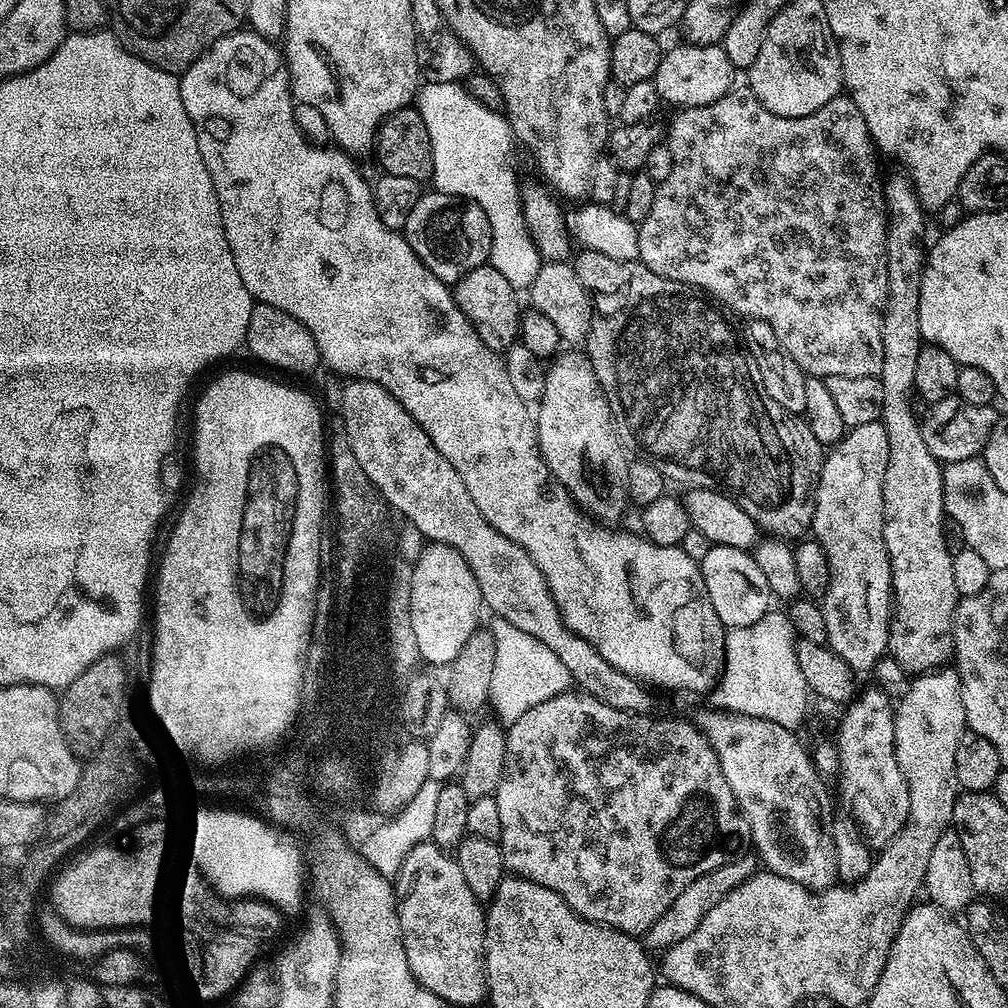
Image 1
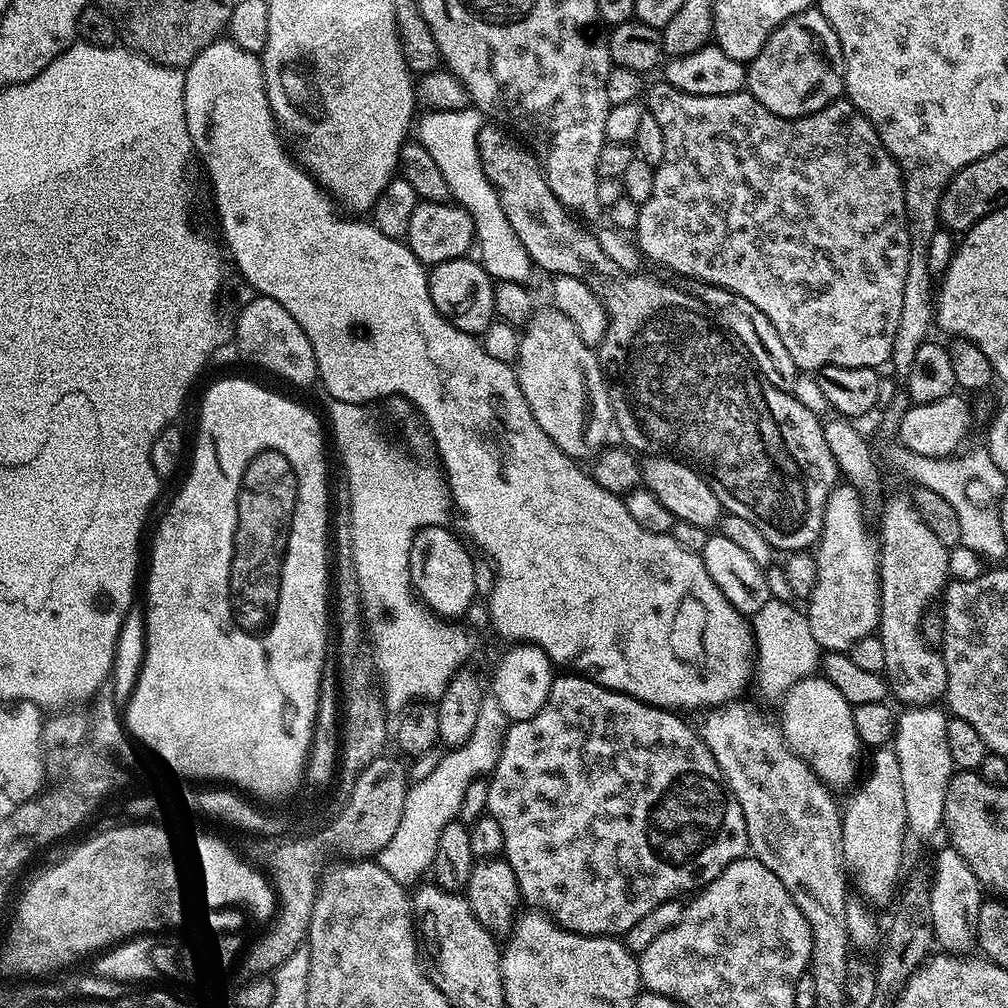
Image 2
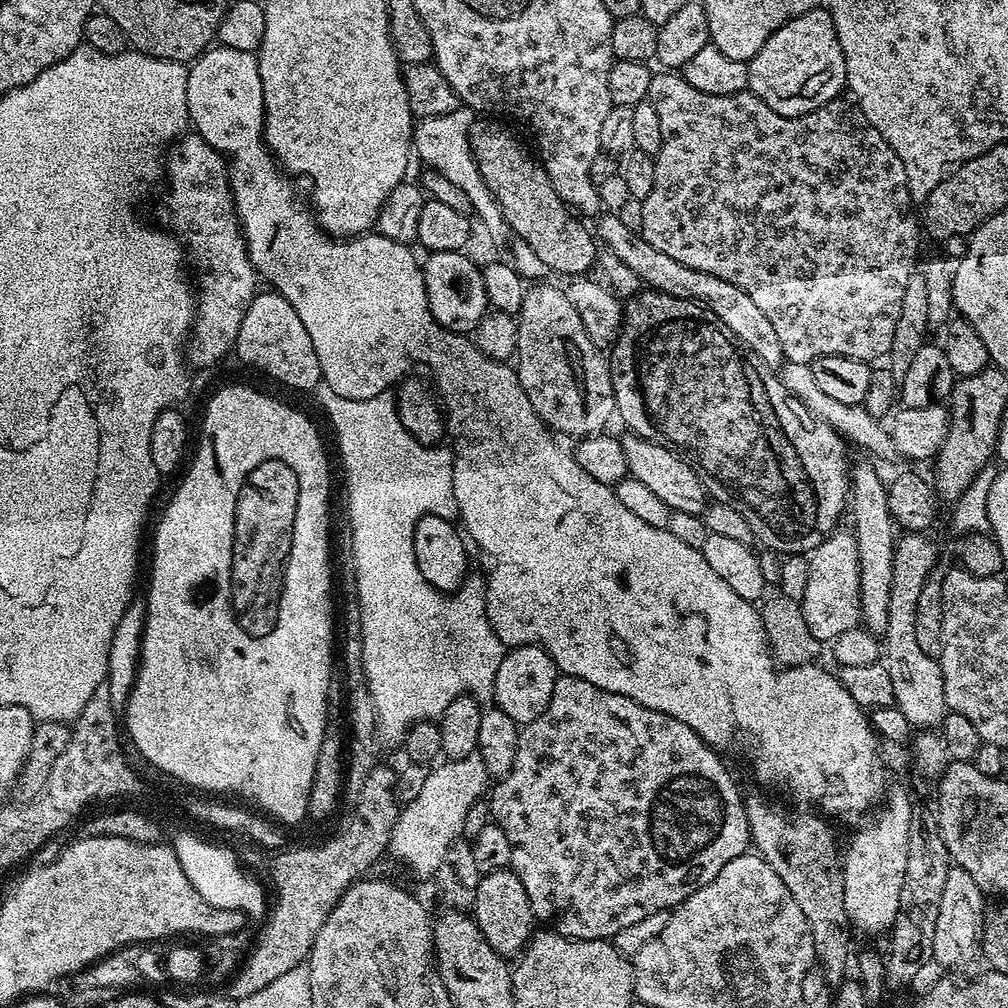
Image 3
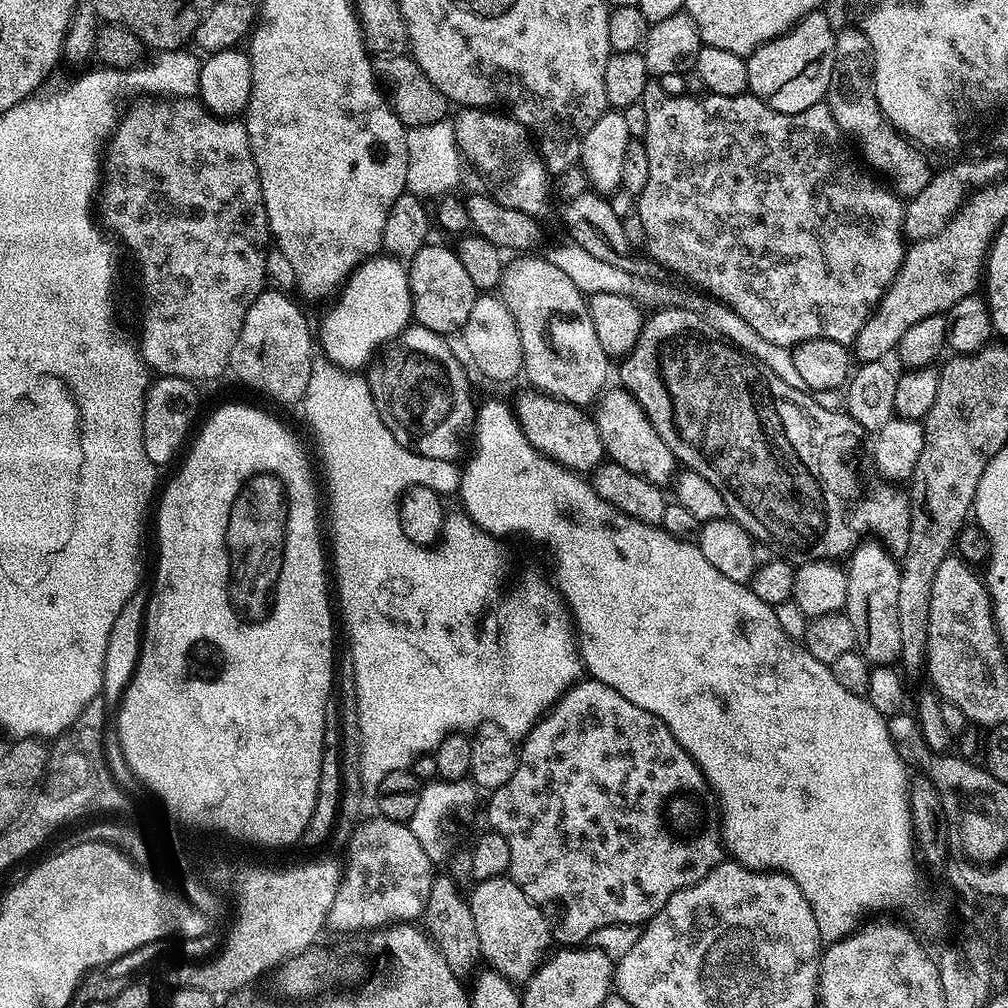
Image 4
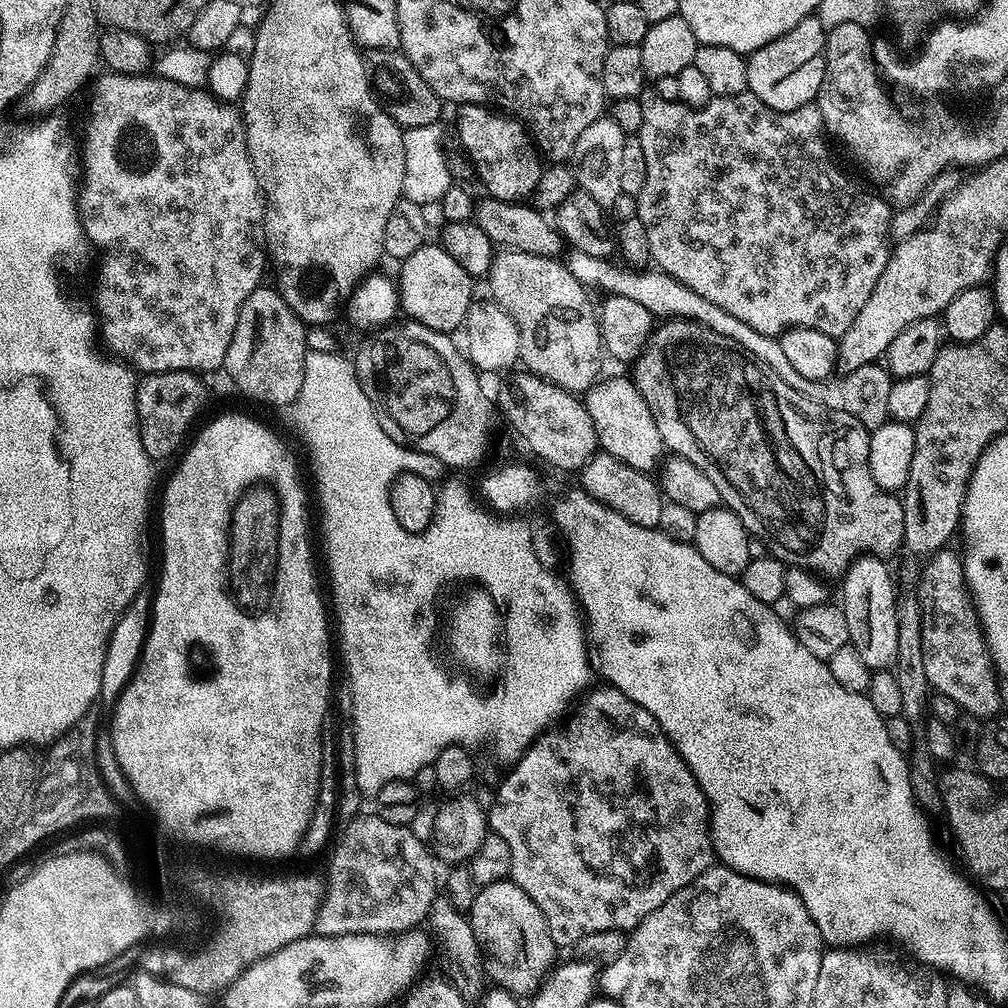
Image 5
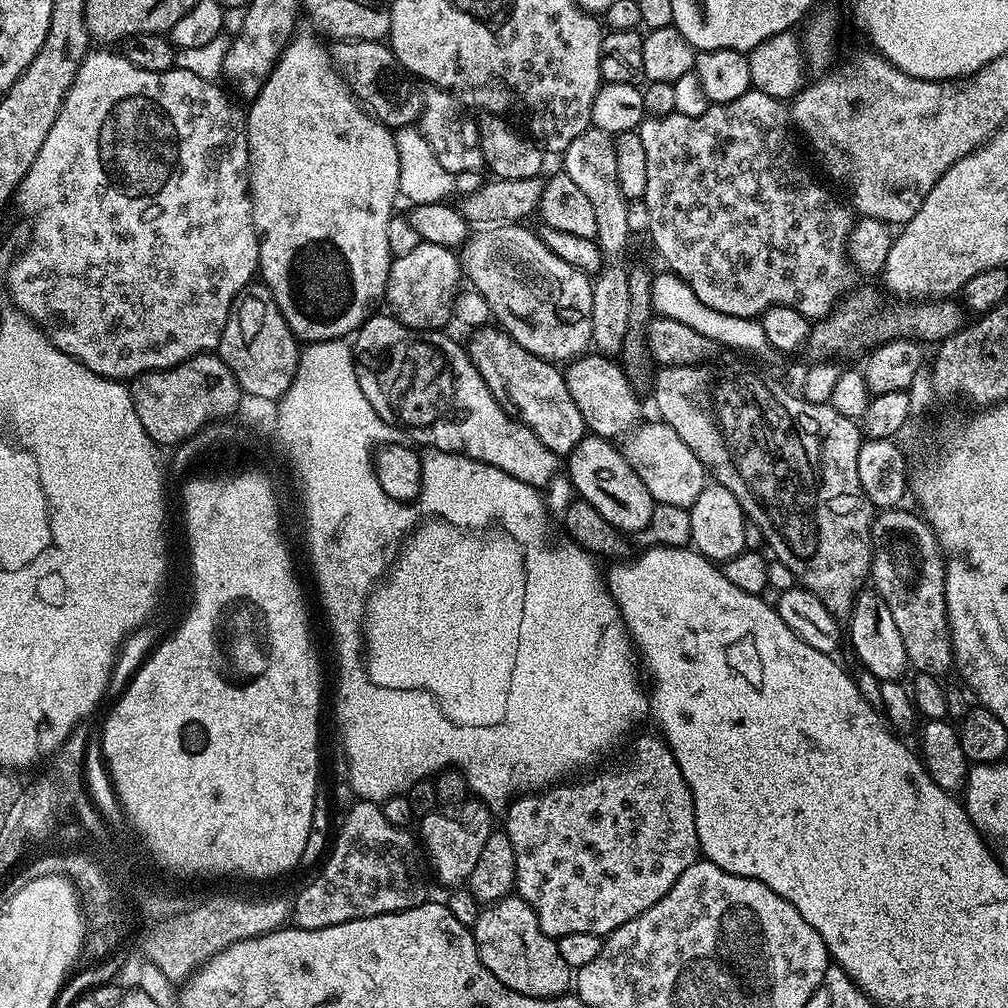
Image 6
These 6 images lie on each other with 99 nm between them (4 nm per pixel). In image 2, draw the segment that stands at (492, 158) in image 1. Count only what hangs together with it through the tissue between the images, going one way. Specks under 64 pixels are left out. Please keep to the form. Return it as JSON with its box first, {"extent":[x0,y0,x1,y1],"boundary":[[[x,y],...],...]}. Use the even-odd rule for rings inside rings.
{"extent":[418,107,534,282],"boundary":[[[475,107],[462,110],[428,110],[418,120],[420,136],[418,143],[430,150],[438,170],[442,170],[442,178],[446,178],[446,186],[452,191],[451,199],[465,208],[476,224],[475,251],[478,253],[480,265],[488,271],[493,281],[514,282],[527,281],[527,276],[534,272],[532,260],[526,254],[526,246],[518,242],[518,234],[514,234],[514,226],[506,222],[506,214],[502,214],[502,202],[494,190],[492,183],[482,170],[482,162],[478,154],[478,136],[485,127],[486,120]]]}

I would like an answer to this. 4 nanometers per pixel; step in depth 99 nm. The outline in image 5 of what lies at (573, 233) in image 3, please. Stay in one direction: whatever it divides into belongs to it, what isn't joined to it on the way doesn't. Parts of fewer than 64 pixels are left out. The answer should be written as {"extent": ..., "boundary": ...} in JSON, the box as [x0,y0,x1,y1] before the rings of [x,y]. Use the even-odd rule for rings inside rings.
{"extent":[456,104,542,202],"boundary":[[[462,104],[456,111],[456,136],[464,147],[463,155],[469,164],[475,179],[480,179],[480,184],[485,188],[487,195],[493,200],[510,200],[513,202],[524,202],[531,197],[538,186],[542,171],[541,153],[534,143],[529,131],[519,120],[500,110],[493,110],[491,107],[482,104]]]}

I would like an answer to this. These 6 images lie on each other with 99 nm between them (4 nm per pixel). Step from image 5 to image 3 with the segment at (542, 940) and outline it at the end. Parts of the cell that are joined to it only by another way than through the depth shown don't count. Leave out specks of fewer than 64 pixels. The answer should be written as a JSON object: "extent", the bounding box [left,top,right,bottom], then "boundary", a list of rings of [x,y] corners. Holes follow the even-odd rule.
{"extent":[474,870,538,958],"boundary":[[[511,870],[485,872],[481,875],[474,905],[474,919],[486,942],[490,942],[492,949],[505,958],[516,958],[523,953],[533,939],[534,929],[538,924],[532,913],[526,886],[522,886],[520,879]]]}

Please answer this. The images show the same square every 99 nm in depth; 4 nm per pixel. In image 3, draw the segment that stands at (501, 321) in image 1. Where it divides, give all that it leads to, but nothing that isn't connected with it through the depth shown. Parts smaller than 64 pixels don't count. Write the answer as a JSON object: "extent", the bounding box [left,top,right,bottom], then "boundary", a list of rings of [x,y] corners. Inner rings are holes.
{"extent":[422,251,490,334],"boundary":[[[463,251],[428,252],[428,261],[423,261],[422,271],[428,309],[433,320],[450,332],[472,334],[475,333],[482,317],[489,311],[490,305],[481,265],[476,265],[470,257],[464,255],[468,254]]]}

